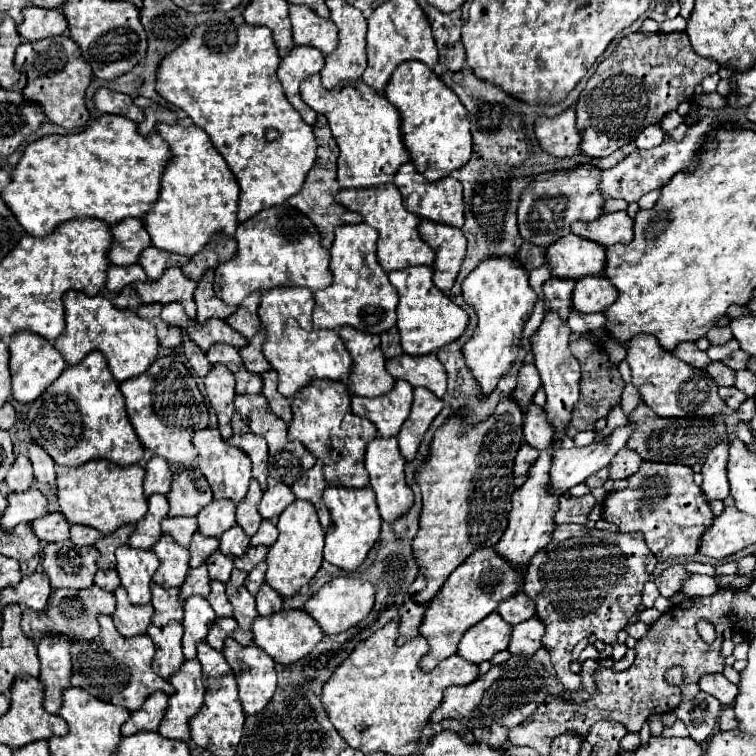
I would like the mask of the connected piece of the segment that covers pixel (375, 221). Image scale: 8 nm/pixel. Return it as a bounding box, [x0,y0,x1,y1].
[337,182,435,272]

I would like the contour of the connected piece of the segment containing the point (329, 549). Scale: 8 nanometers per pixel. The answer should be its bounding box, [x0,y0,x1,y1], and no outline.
[323,486,381,572]

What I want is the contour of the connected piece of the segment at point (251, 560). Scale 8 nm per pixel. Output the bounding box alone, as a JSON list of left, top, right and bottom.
[235,546,267,572]

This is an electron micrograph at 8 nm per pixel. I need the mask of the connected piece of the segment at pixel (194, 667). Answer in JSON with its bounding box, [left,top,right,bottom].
[159,660,205,744]

